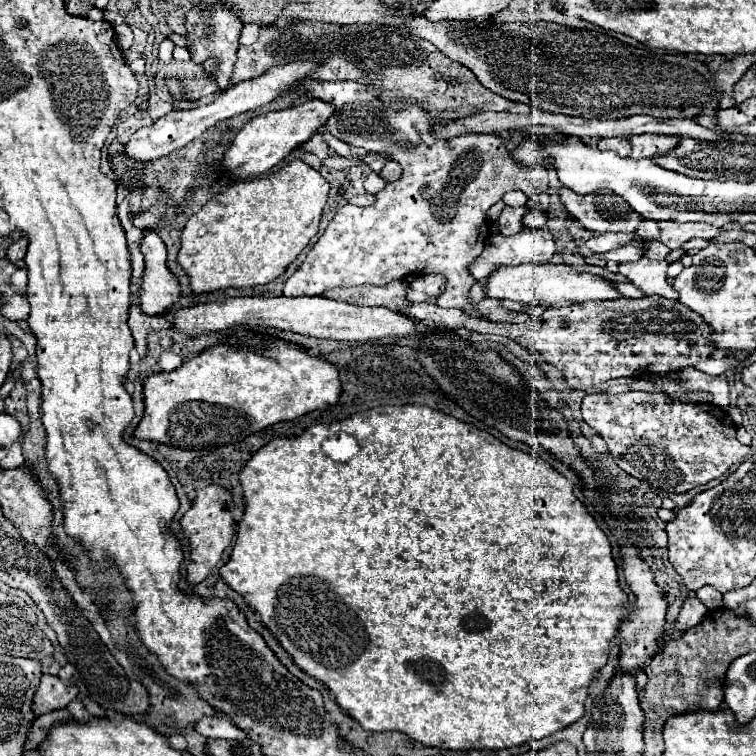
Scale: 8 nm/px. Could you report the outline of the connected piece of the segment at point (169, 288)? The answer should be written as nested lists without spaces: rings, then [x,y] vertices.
[[[144,231],[140,251],[144,255],[144,273],[138,289],[138,305],[146,315],[160,315],[180,299],[180,285],[166,267],[166,245],[154,231]]]

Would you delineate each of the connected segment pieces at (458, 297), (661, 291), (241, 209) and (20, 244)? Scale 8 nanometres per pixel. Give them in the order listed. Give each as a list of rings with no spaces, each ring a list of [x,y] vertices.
[[[300,81],[294,89],[304,89],[310,99],[330,101],[334,105],[334,115],[326,121],[326,129],[348,145],[356,145],[368,153],[384,153],[390,159],[402,165],[402,177],[394,183],[386,183],[386,187],[376,195],[376,201],[370,207],[356,207],[344,205],[336,217],[330,221],[326,231],[318,237],[312,251],[306,255],[300,269],[284,283],[286,297],[322,297],[328,289],[334,287],[356,287],[356,285],[388,285],[390,281],[404,279],[408,275],[428,275],[434,269],[440,269],[448,277],[446,291],[436,297],[438,307],[454,307],[468,311],[471,307],[478,310],[482,316],[493,322],[500,323],[528,323],[528,313],[515,312],[504,308],[498,299],[487,297],[485,302],[475,306],[470,303],[470,285],[476,280],[470,275],[466,265],[472,263],[484,249],[486,241],[486,211],[502,199],[504,193],[528,187],[528,197],[548,191],[548,171],[546,167],[518,167],[518,163],[510,157],[510,151],[502,145],[502,139],[496,135],[462,135],[454,139],[434,139],[432,127],[434,123],[428,119],[418,105],[406,105],[402,111],[390,109],[390,105],[382,103],[380,91],[374,87],[360,85],[356,81],[338,81],[338,83],[324,83],[324,81]]]
[[[642,257],[634,263],[620,263],[620,273],[636,285],[644,295],[660,295],[666,299],[678,299],[678,293],[666,281],[668,263],[666,261],[652,261]]]
[[[294,159],[268,177],[238,181],[226,191],[212,197],[196,215],[188,219],[180,235],[182,245],[176,261],[188,275],[190,289],[194,293],[210,293],[226,287],[266,285],[280,277],[284,269],[302,253],[308,241],[318,233],[318,223],[328,199],[328,189],[330,185],[316,169],[308,167],[300,159]]]
[[[20,237],[16,243],[12,243],[12,245],[8,247],[8,255],[6,255],[6,257],[10,257],[10,261],[12,261],[16,267],[20,267],[20,269],[24,269],[26,247],[28,247],[28,237]]]

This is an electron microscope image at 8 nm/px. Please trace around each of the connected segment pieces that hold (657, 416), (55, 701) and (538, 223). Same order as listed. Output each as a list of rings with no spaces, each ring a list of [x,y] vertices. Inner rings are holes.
[[[641,390],[620,395],[592,393],[582,401],[582,417],[608,443],[622,471],[662,493],[688,493],[722,477],[734,463],[750,455],[750,447],[736,439],[730,415],[712,403],[680,403]]]
[[[44,675],[38,685],[38,693],[34,695],[34,713],[38,717],[54,709],[66,709],[66,705],[76,697],[78,697],[76,687],[64,685],[54,675]]]
[[[528,211],[526,215],[524,215],[524,219],[522,219],[522,223],[524,223],[524,227],[528,227],[528,229],[542,229],[544,227],[544,223],[546,223],[546,213],[542,213],[542,211]]]

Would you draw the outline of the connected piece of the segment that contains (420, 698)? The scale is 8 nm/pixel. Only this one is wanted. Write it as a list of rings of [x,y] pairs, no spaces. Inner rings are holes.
[[[384,405],[384,407],[376,407],[370,409],[366,413],[358,413],[352,415],[344,421],[336,421],[332,425],[328,423],[318,423],[318,425],[310,425],[302,435],[286,439],[272,439],[268,445],[260,447],[250,461],[240,469],[238,475],[240,483],[242,483],[242,493],[244,493],[244,515],[238,521],[238,533],[236,533],[236,545],[230,553],[230,559],[224,567],[218,569],[220,577],[236,591],[240,593],[246,603],[262,617],[262,623],[270,629],[270,633],[280,641],[280,645],[292,655],[294,663],[308,673],[310,677],[314,677],[316,681],[324,683],[326,689],[330,689],[330,693],[334,693],[336,703],[340,705],[340,709],[344,713],[348,713],[352,719],[356,719],[362,729],[366,731],[402,731],[406,733],[410,739],[420,741],[422,745],[428,747],[438,747],[438,749],[506,749],[506,747],[516,747],[520,743],[526,743],[528,739],[542,739],[548,737],[568,725],[572,725],[574,721],[578,721],[584,715],[584,701],[588,695],[588,685],[592,683],[592,679],[596,677],[596,673],[606,665],[608,659],[608,651],[610,651],[610,639],[618,633],[618,625],[620,621],[630,613],[630,607],[624,605],[628,603],[626,593],[620,589],[618,585],[618,573],[616,573],[616,563],[612,559],[612,547],[608,543],[608,537],[604,535],[604,531],[598,527],[598,523],[594,521],[594,517],[586,511],[584,503],[578,501],[574,497],[574,485],[562,477],[556,469],[552,469],[546,461],[536,459],[524,451],[516,451],[510,449],[506,443],[498,441],[494,435],[490,435],[488,431],[482,431],[470,423],[458,421],[452,415],[446,415],[442,411],[430,409],[426,405],[402,405],[402,407],[394,407],[394,405]],[[334,433],[348,433],[358,441],[358,455],[354,455],[352,459],[340,463],[340,461],[332,461],[330,457],[326,457],[322,453],[322,441],[326,437],[332,437]]]

